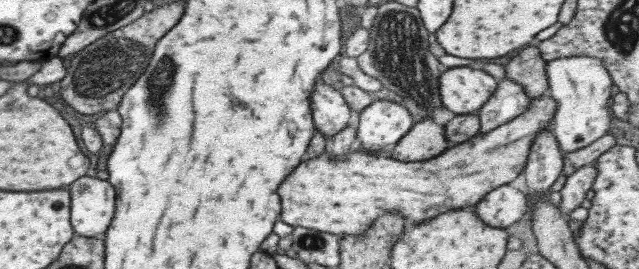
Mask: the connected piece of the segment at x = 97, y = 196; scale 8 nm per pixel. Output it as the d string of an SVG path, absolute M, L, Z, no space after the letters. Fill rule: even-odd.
M81 176L68 186L69 221L75 235L92 238L102 234L115 211L115 192L107 180Z

